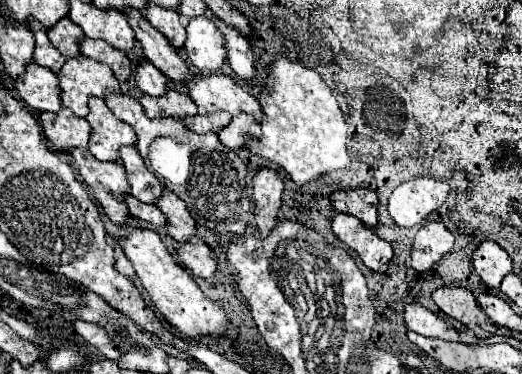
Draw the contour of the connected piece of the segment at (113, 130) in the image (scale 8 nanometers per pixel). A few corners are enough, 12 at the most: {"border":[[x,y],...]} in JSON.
{"border":[[90,98],[90,152],[118,162],[120,146],[136,144],[126,122],[114,118],[106,102]]}

